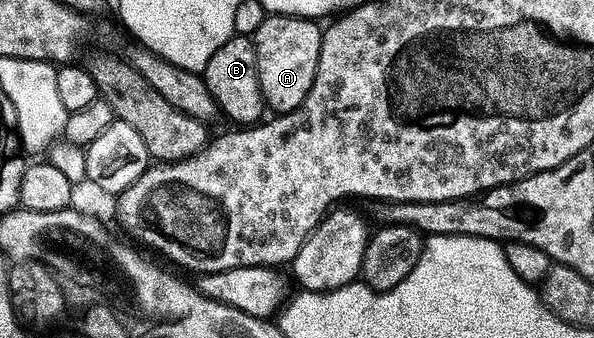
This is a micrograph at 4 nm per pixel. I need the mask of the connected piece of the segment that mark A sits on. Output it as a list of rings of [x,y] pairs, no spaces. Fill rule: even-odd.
[[[274,16],[261,21],[255,34],[259,70],[261,71],[261,89],[265,103],[274,113],[293,112],[311,94],[311,86],[317,77],[317,67],[321,57],[321,37],[323,28],[312,20],[301,20],[298,16]]]

